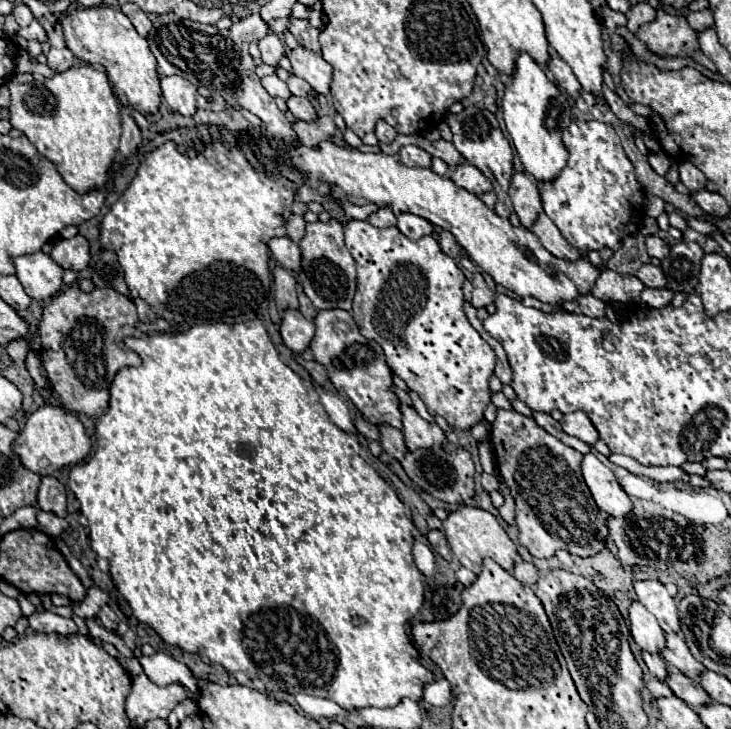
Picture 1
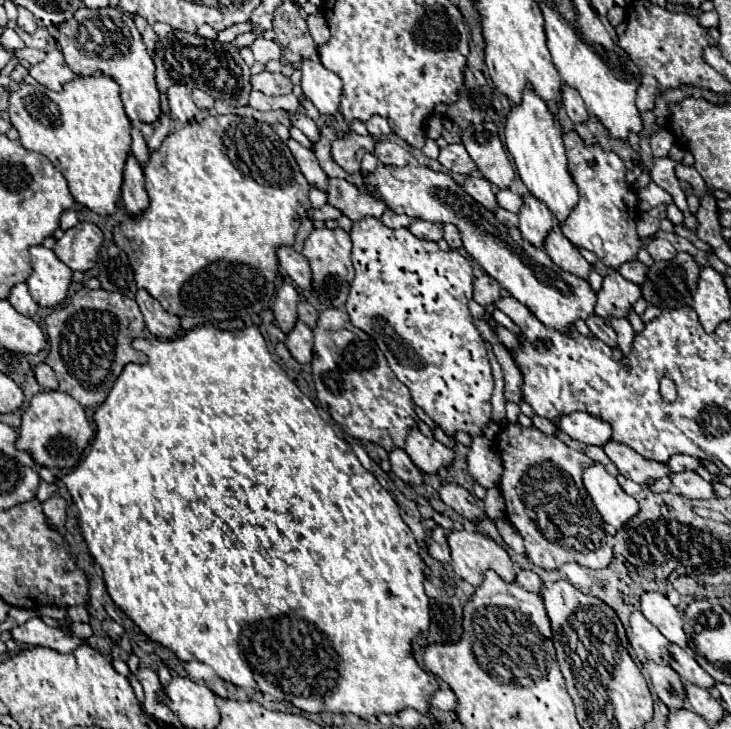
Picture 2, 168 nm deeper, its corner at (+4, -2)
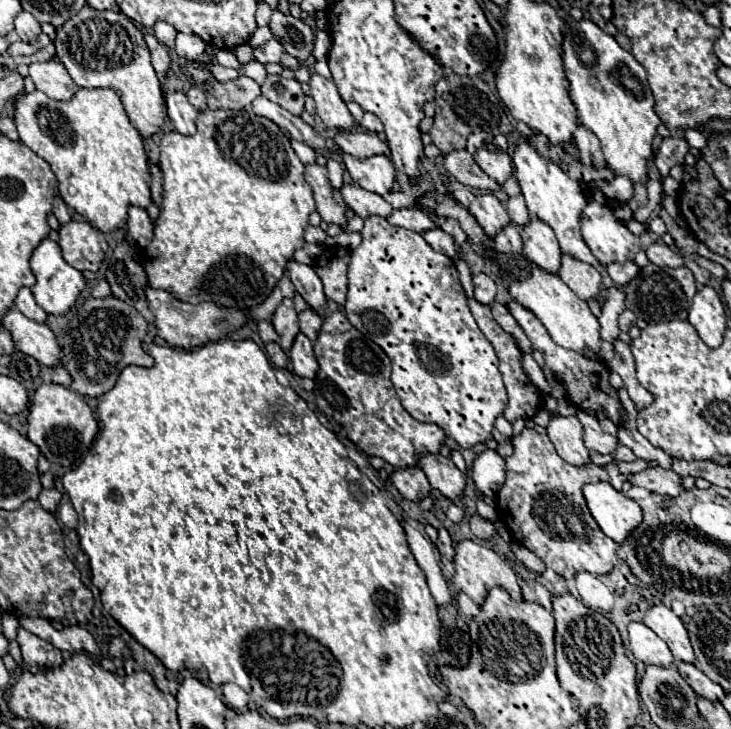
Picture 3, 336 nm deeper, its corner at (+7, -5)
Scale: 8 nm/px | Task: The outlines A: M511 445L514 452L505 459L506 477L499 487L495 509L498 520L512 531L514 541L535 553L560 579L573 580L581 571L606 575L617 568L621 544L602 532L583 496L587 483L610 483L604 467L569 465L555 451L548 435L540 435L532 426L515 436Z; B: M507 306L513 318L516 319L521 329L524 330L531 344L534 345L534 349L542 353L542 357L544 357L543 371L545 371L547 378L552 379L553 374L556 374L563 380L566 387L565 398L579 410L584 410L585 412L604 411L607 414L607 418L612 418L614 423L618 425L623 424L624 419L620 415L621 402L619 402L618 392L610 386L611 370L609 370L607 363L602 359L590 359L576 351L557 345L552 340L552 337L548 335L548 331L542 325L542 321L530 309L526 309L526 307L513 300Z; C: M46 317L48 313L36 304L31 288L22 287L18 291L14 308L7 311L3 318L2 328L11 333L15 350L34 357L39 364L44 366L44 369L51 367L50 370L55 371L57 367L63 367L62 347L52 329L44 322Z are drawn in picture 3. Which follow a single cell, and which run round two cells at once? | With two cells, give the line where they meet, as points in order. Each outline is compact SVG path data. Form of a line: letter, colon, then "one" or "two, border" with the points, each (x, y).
A: one
B: one
C: two, border (14, 307), (29, 318), (44, 323)

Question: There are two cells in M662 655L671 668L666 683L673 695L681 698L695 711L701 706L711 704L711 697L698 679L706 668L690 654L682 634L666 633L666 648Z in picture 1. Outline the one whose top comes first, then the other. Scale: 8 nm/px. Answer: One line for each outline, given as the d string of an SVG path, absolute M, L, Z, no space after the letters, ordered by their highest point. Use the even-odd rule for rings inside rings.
M666 633L666 648L662 655L669 668L679 669L688 678L698 679L706 670L705 666L690 654L682 634Z
M671 668L666 683L671 688L673 695L681 698L695 711L712 702L709 694L701 686L700 680L688 678L679 669Z

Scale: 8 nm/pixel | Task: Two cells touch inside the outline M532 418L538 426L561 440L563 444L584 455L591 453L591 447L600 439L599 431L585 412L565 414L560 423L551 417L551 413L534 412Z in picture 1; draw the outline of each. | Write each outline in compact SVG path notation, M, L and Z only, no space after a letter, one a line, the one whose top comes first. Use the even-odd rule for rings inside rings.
M575 411L565 414L560 424L563 432L571 437L578 438L589 446L595 445L595 442L600 439L599 431L585 412Z
M534 412L532 418L535 419L538 426L541 426L541 428L549 432L549 434L552 434L552 436L561 440L566 446L574 448L574 450L578 450L584 455L591 453L592 446L589 446L589 444L585 444L581 440L578 440L578 438L571 437L569 434L563 432L561 424L551 417L551 413L545 414L543 412Z

